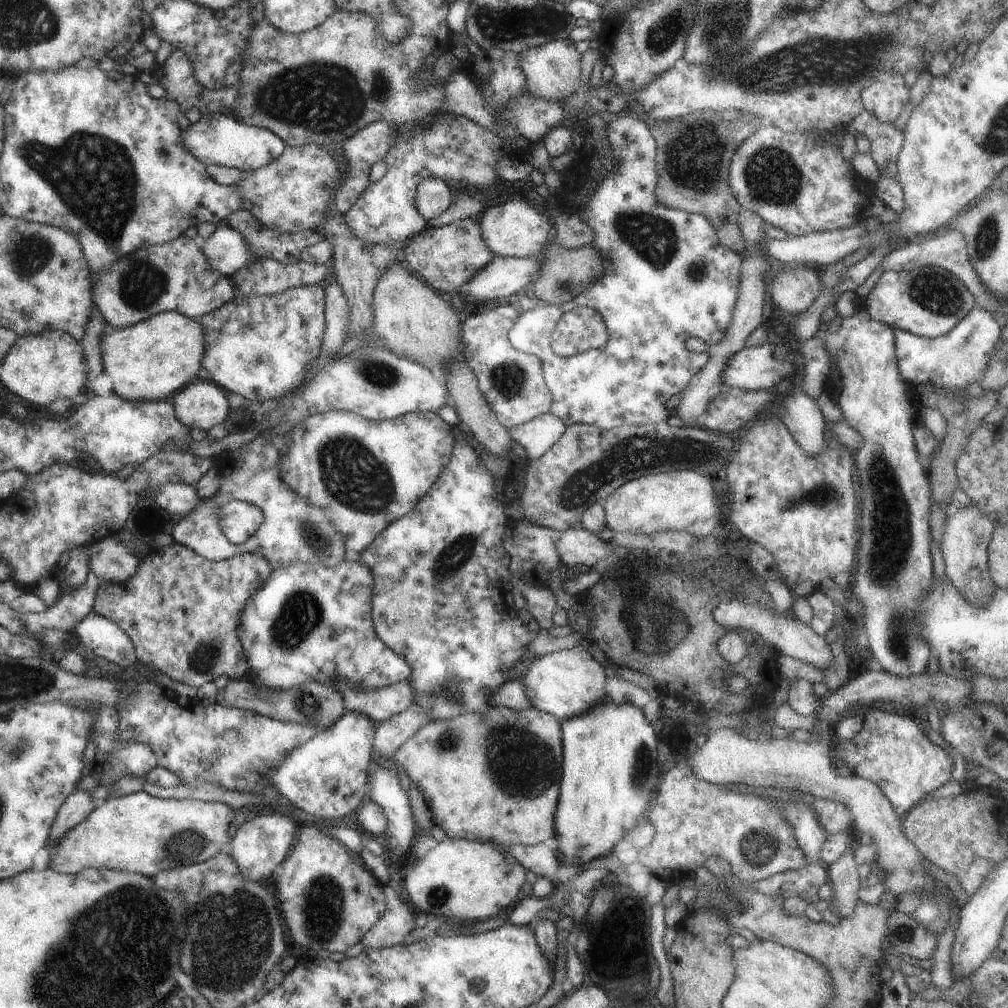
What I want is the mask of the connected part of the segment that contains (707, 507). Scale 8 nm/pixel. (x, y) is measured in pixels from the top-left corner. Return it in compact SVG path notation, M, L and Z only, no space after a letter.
M670 470L628 480L602 500L605 528L643 536L661 531L683 531L697 538L709 536L719 524L720 502L713 492L713 479L691 470Z

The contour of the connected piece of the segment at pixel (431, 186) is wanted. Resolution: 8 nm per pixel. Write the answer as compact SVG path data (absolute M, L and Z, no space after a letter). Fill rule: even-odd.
M423 178L415 188L415 210L423 220L430 221L449 208L453 191L443 180Z

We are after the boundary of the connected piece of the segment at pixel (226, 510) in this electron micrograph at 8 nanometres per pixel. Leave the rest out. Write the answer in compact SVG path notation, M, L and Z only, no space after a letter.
M228 500L223 508L219 508L216 523L223 532L225 543L236 546L245 542L263 522L261 511L253 504L240 503L238 500Z

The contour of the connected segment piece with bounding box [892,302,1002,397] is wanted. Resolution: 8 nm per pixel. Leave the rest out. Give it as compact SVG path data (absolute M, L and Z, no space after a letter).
M974 302L971 310L943 336L925 338L892 328L895 368L908 384L931 382L956 397L977 381L977 374L986 367L991 352L1000 340L1002 327L981 304Z

